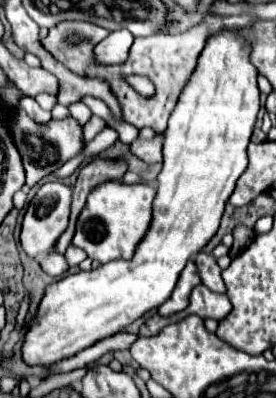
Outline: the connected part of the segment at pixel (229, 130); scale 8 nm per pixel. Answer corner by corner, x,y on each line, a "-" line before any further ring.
223,29
221,33
207,39
207,45
197,59
197,67
187,85
183,87
179,101
169,117
163,147
163,169
157,177
159,187
153,203
153,223
143,237
143,243
139,243
131,261
111,261
97,269
79,271
47,285
39,309
29,323
21,345
21,357
27,365
53,365
91,347
105,337
123,331
147,311
157,309
163,301
171,297
177,277
187,265
187,261
193,259
217,233
225,203
235,189
235,181
247,169
247,145
259,113
257,69
253,67
249,55
251,43
243,39
237,31

